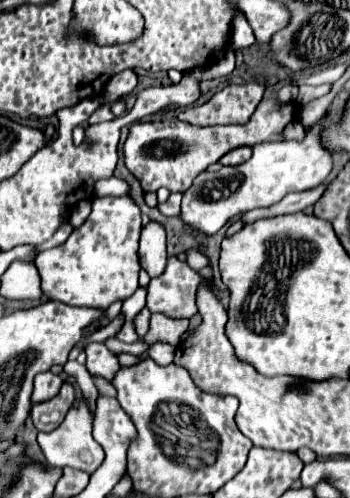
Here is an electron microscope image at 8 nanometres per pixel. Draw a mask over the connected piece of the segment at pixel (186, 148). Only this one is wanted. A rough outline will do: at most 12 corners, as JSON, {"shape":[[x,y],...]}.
{"shape":[[294,107],[244,125],[137,121],[125,165],[142,189],[188,189],[230,149],[280,141]]}

